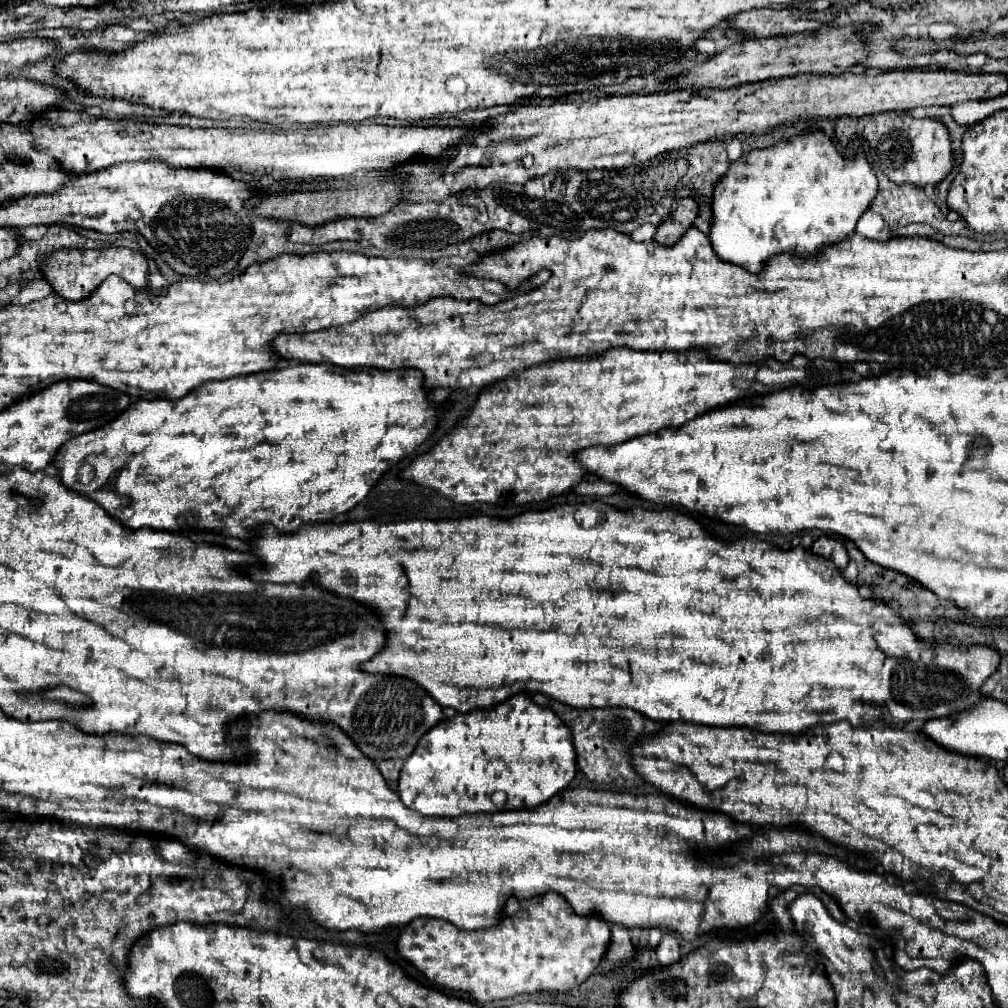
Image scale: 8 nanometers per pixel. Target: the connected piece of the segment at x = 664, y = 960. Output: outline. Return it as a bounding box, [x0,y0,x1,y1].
[656,931,680,967]

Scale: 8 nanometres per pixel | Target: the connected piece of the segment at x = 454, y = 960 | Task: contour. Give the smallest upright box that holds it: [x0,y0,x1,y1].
[398,893,610,1003]

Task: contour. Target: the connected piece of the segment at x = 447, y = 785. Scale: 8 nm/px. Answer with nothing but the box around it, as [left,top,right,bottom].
[398,692,576,817]

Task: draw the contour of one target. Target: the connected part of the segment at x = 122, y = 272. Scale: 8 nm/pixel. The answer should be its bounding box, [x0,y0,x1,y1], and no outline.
[38,247,148,301]

